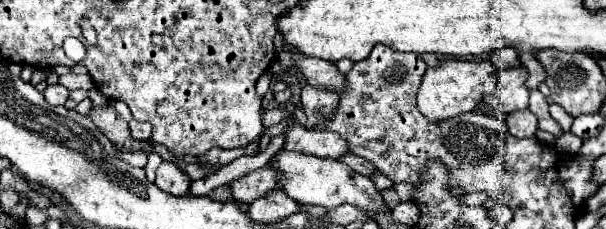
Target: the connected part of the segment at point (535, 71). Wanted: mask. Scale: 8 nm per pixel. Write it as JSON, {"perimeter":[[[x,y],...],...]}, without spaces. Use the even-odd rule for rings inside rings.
{"perimeter":[[[519,54],[519,60],[527,68],[527,72],[529,72],[527,88],[529,90],[537,88],[545,80],[545,68],[543,68],[543,64],[537,60],[537,56],[529,56],[529,54]]]}

